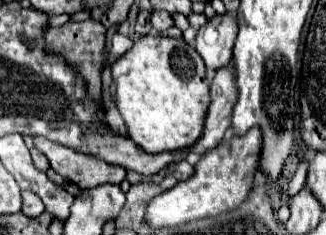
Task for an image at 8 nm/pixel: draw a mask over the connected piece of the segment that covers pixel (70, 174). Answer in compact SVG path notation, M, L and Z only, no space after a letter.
M33 137L35 147L47 155L51 167L65 177L67 181L73 181L81 189L93 189L101 183L121 183L127 175L123 167L109 165L105 161L99 161L95 157L79 155L77 151L57 145L45 137Z

